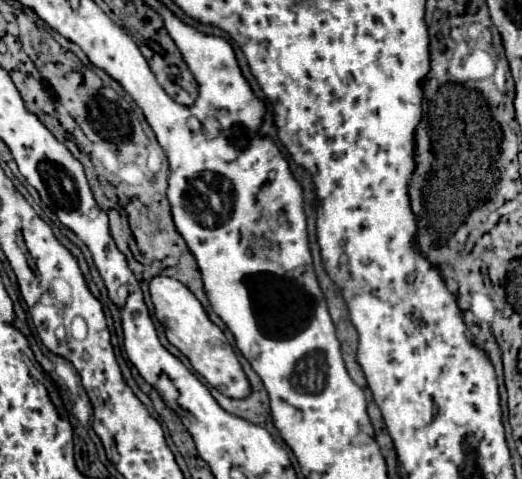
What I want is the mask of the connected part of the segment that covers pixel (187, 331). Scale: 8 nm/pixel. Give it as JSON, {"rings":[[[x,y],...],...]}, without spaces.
{"rings":[[[159,275],[153,277],[151,285],[149,285],[155,309],[157,309],[157,317],[159,321],[165,325],[165,333],[171,345],[175,345],[193,365],[193,369],[211,385],[211,387],[221,387],[221,393],[225,397],[231,399],[245,399],[251,393],[251,385],[249,379],[233,351],[233,347],[229,347],[229,341],[225,337],[225,333],[209,319],[209,315],[205,313],[203,305],[199,303],[199,299],[177,279]]]}

